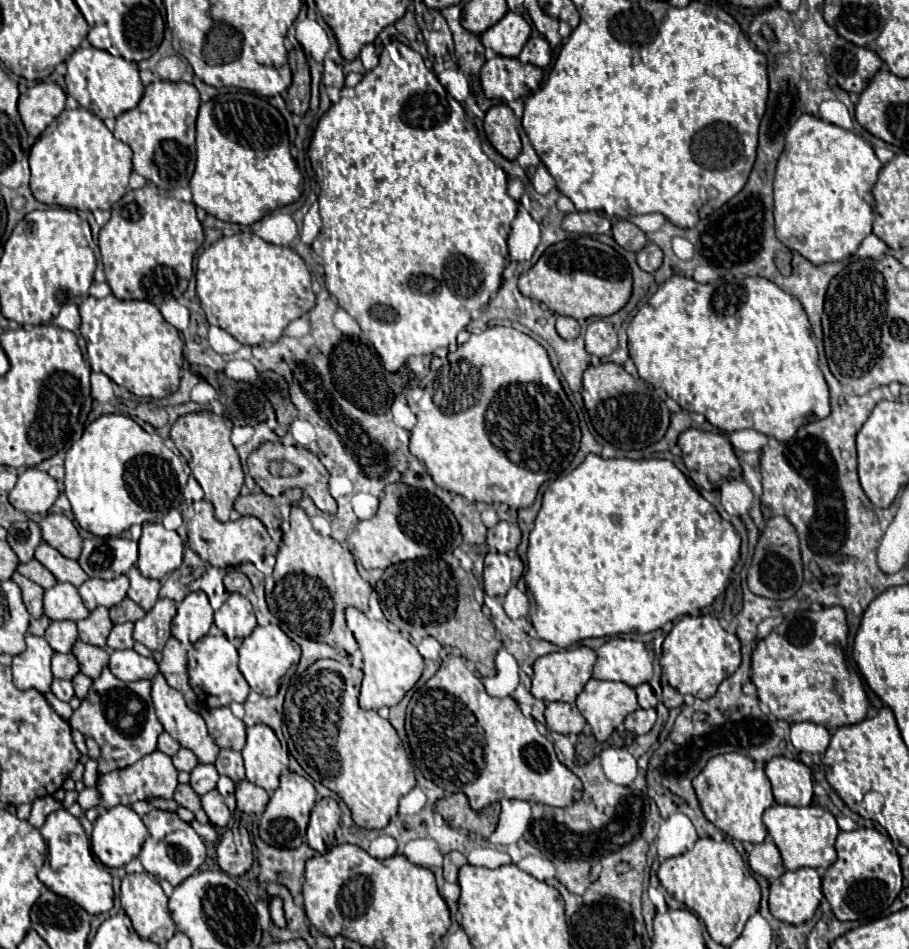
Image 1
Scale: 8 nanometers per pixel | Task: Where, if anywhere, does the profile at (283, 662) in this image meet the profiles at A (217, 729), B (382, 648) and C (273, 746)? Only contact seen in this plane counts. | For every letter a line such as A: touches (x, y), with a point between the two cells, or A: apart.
A: apart
B: apart
C: apart

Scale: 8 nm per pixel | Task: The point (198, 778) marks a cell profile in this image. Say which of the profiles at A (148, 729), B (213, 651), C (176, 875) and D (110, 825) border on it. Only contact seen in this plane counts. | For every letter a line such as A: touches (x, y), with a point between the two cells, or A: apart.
A: apart
B: apart
C: apart
D: apart

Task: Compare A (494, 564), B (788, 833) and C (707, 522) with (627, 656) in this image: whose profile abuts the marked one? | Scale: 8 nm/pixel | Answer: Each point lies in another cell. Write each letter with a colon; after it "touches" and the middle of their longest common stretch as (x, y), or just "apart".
A: apart
B: apart
C: touches (619, 635)

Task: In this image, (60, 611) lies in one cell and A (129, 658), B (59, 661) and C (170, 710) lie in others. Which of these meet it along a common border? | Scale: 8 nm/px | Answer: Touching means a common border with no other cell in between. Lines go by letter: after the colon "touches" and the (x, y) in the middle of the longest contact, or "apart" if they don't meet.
A: apart
B: apart
C: apart

